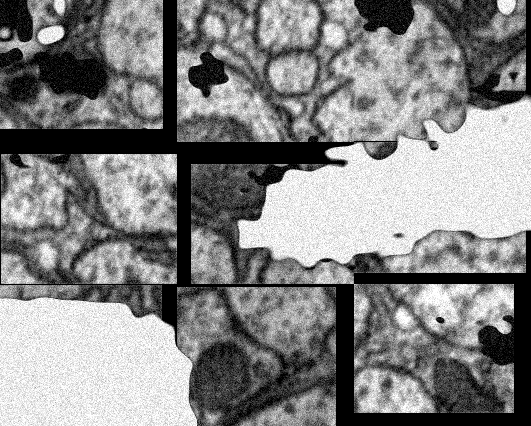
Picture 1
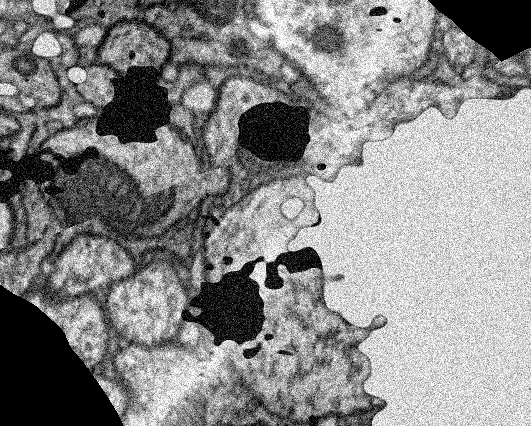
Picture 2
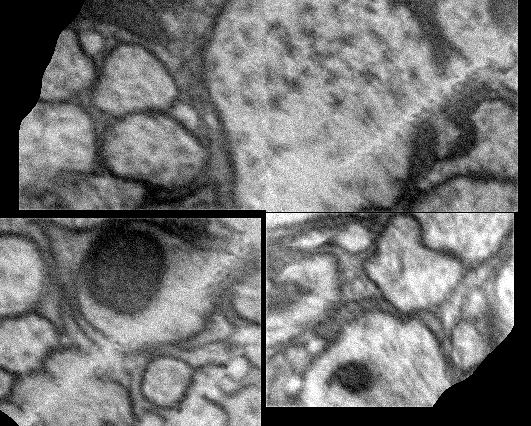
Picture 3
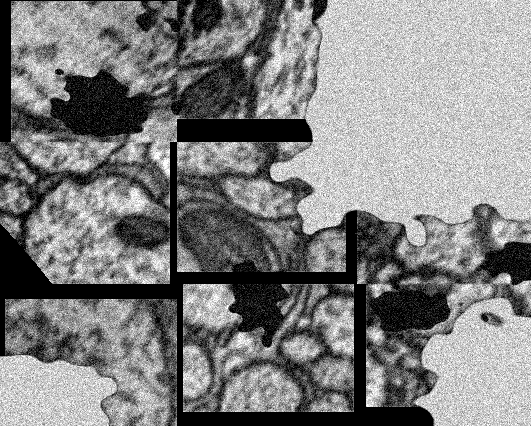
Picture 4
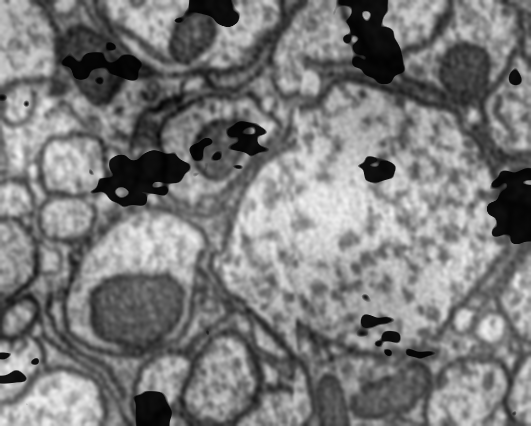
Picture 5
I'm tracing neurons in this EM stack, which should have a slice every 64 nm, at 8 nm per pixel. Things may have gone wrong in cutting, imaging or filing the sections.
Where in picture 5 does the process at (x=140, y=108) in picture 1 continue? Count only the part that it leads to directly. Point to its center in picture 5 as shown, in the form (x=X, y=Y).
(x=18, y=101)

